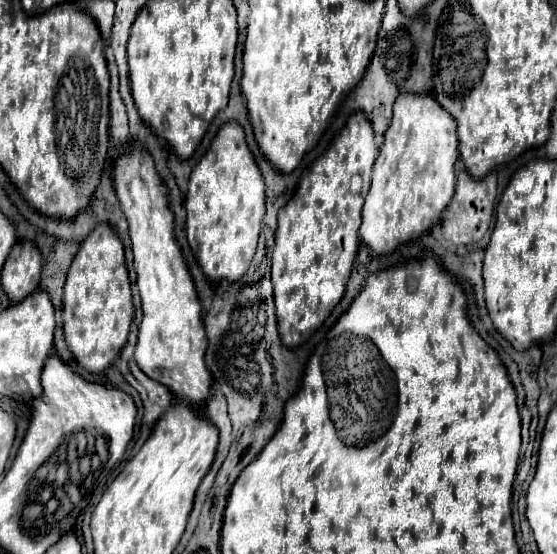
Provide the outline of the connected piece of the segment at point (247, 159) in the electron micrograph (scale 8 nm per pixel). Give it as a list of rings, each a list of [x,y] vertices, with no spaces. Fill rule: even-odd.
[[[224,123],[204,157],[192,169],[184,207],[188,245],[198,257],[206,277],[238,281],[254,257],[266,213],[264,179],[246,145],[240,123]]]

